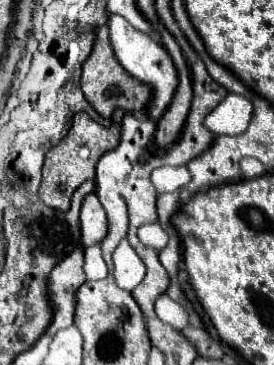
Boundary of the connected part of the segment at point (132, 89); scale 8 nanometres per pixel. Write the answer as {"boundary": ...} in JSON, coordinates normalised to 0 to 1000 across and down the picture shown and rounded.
{"boundary":[[[369,71],[347,88],[347,121],[339,137],[325,148],[325,159],[303,170],[303,208],[296,208],[296,247],[318,268],[318,279],[376,318],[398,323],[412,312],[420,296],[449,296],[464,307],[507,307],[522,296],[536,296],[544,274],[551,274],[551,236],[478,214],[442,175],[427,170],[405,115],[398,115],[398,77]]]}

